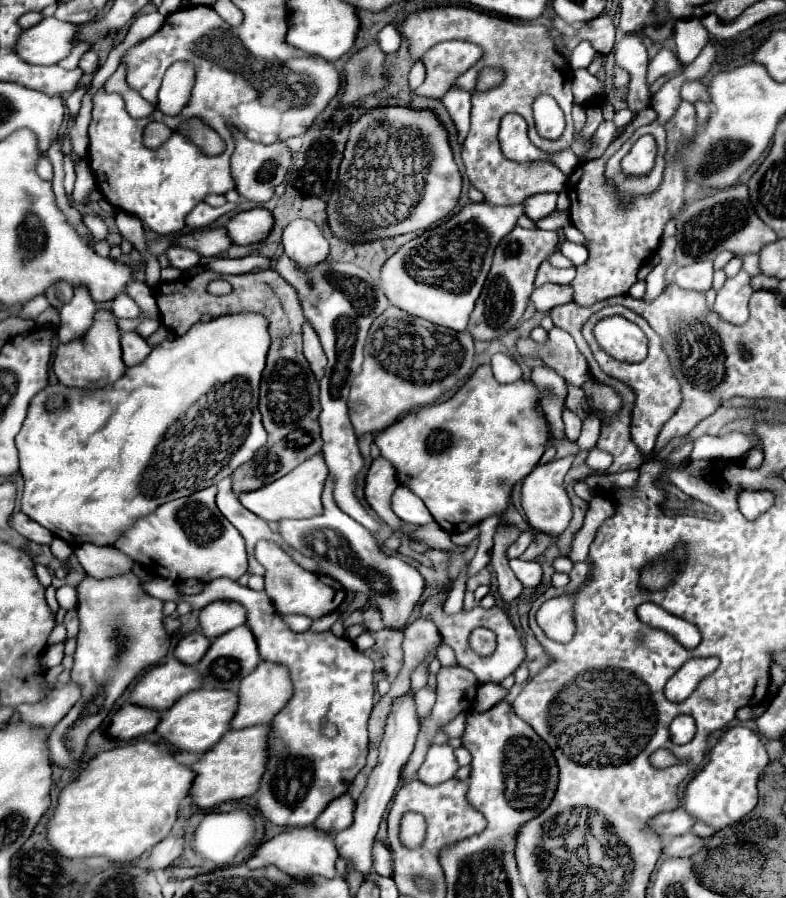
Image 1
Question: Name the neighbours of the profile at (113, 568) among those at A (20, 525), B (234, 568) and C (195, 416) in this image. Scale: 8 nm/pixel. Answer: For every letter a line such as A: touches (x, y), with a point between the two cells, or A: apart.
A: apart
B: touches (124, 553)
C: touches (101, 546)

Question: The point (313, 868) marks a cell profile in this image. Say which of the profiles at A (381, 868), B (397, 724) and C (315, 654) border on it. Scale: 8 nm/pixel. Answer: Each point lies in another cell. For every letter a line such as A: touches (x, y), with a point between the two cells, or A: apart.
A: apart
B: touches (336, 847)
C: touches (299, 826)

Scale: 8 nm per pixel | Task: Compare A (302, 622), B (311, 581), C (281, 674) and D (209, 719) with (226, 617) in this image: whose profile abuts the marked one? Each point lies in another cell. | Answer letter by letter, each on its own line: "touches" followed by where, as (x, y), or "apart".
A: apart
B: apart
C: apart
D: apart

